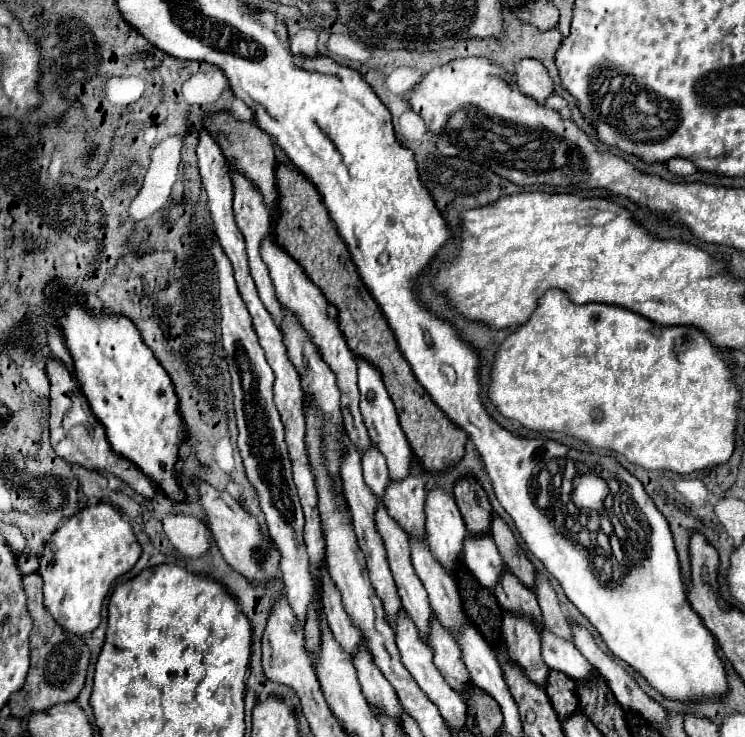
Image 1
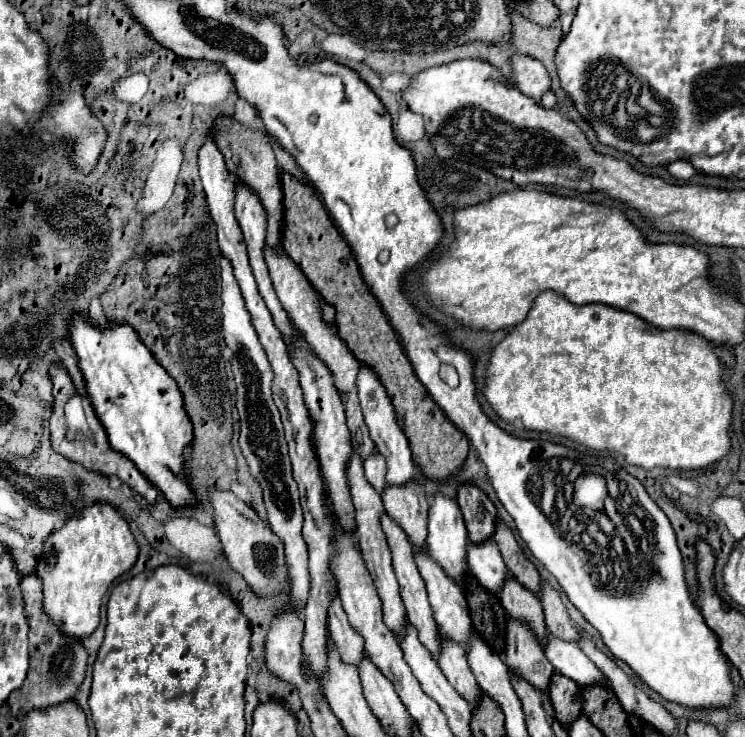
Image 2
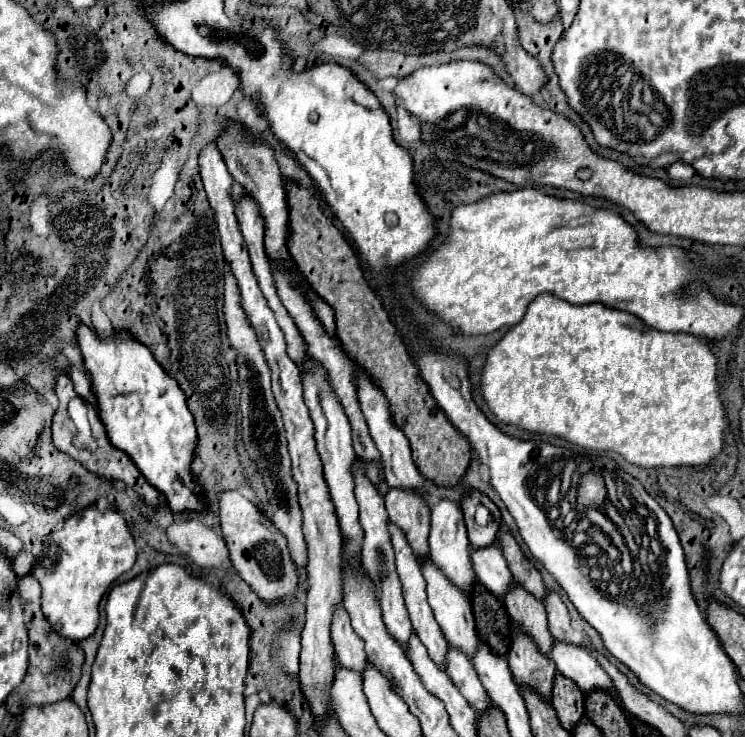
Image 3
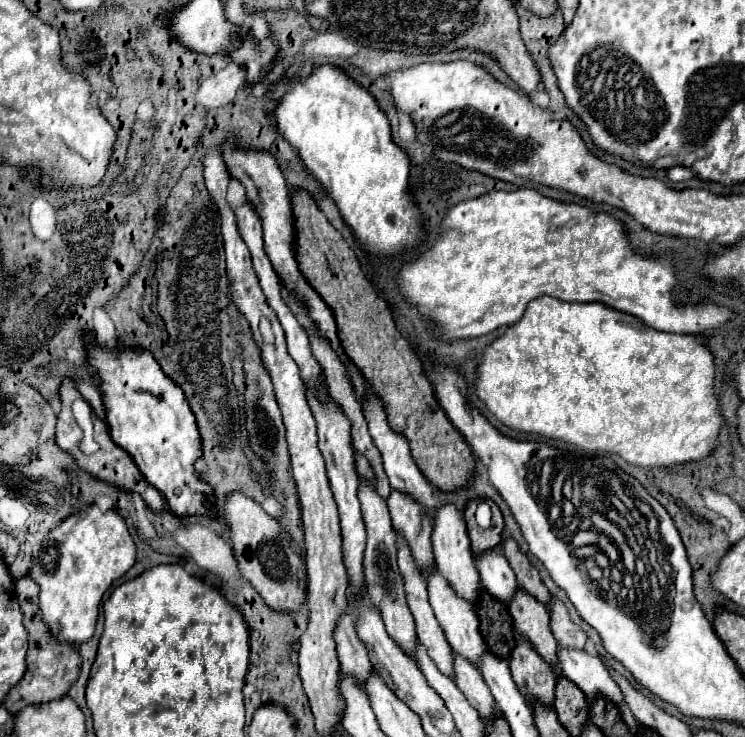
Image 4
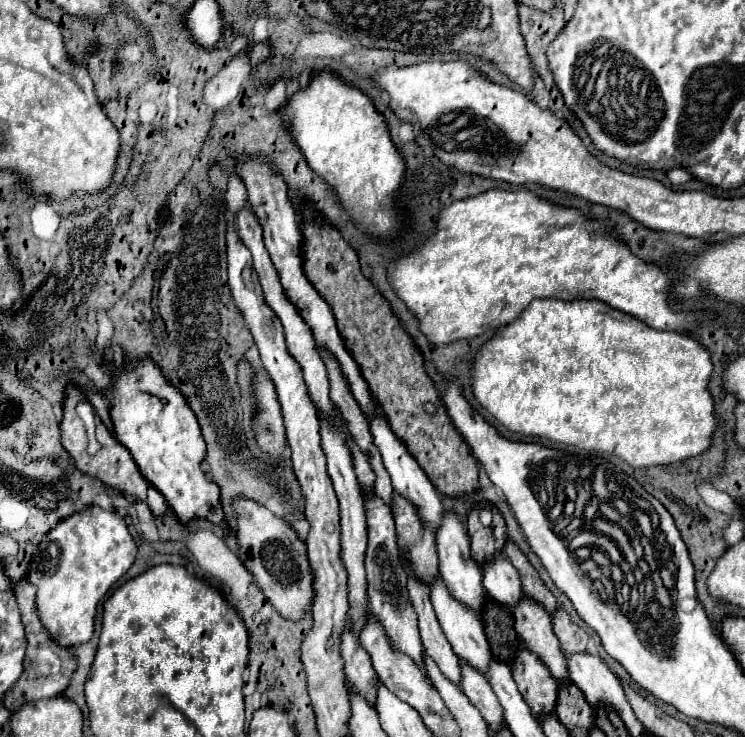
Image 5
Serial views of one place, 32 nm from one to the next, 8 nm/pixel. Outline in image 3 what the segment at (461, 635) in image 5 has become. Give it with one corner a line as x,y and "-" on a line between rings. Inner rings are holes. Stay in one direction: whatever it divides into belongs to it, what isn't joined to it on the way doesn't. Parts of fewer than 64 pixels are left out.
422,558
420,562
420,570
422,570
422,576
428,584
428,602
434,610
434,616
436,616
436,622
440,624
442,632
444,632
444,638
448,640
448,644
460,648
466,656
472,656
474,650
476,650
476,644
478,644
478,634
474,630
474,616
472,616
472,608
470,608
470,602
468,598
464,596
464,592
460,592
442,572
440,568
436,568
436,564
432,564
430,558

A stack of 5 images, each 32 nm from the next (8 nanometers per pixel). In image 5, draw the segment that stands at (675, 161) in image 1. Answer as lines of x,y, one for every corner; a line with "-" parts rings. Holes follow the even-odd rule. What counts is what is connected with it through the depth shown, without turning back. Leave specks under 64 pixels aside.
672,168
672,170
668,170
668,180
672,184
684,184
690,178
692,178
692,174
686,168

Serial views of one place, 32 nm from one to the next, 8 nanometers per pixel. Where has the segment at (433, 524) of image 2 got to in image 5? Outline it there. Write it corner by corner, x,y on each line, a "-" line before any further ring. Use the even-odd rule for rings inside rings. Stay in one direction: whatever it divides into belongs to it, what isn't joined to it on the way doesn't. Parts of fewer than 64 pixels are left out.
446,510
446,512
442,512
442,522
440,522
438,530
434,532
434,538
436,538
440,576
444,578
450,594
456,596
460,602
464,602
468,608
472,608
476,614
480,614
480,608
484,604
482,572
480,572
478,564
472,560
470,538
468,538
468,532
466,532
466,524
460,522
460,518
454,510

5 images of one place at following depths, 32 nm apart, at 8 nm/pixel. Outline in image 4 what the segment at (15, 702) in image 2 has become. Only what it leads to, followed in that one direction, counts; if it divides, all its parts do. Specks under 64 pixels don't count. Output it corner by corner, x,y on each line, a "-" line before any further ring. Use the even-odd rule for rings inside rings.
30,576
16,580
16,596
24,614
24,626
28,630
28,658
26,658
28,670
20,680
20,684
14,686
4,700
6,710
14,716
28,704
42,704
42,702
64,698
72,688
72,684
76,682
82,664
78,650
72,644
66,646
66,642
58,642
58,638
54,638
50,628
44,624
38,608
38,594
40,594
40,586

